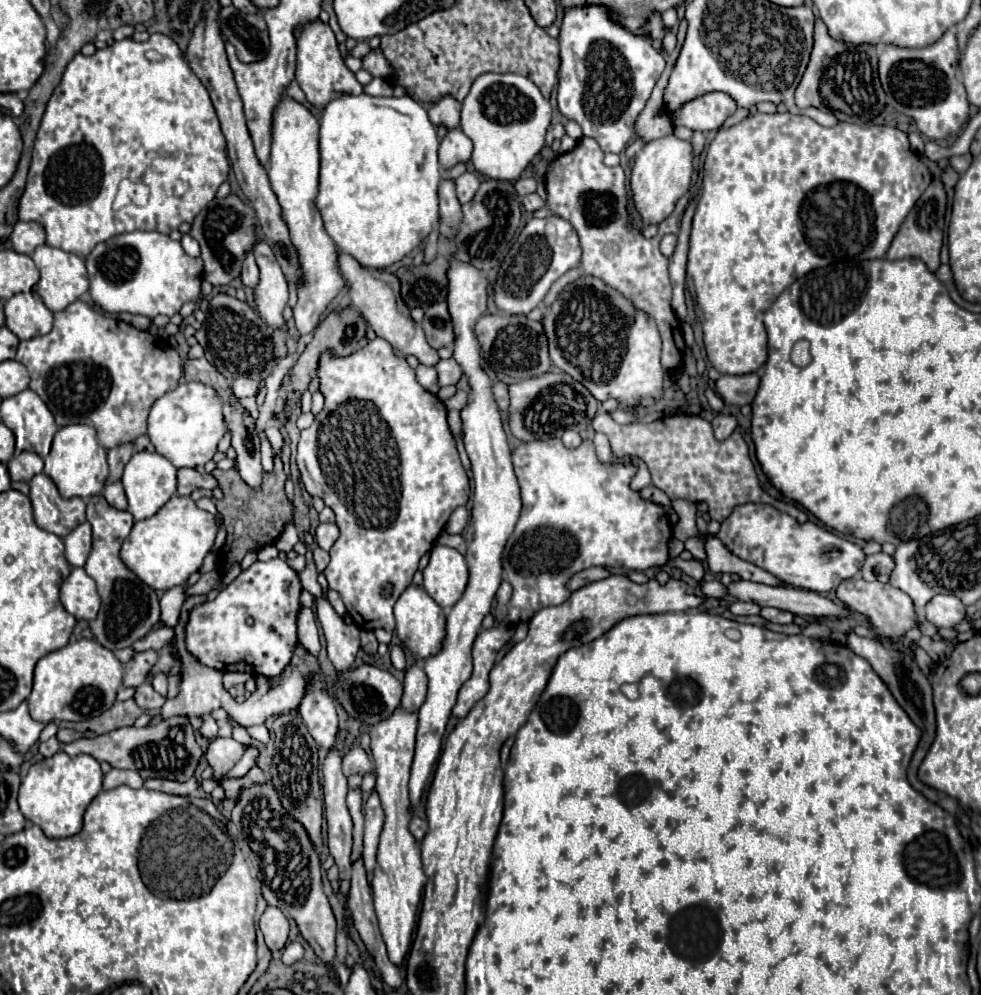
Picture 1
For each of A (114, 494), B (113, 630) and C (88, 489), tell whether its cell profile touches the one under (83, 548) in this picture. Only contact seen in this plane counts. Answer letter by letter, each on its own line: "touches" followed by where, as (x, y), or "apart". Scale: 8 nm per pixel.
A: apart
B: touches (92, 541)
C: apart

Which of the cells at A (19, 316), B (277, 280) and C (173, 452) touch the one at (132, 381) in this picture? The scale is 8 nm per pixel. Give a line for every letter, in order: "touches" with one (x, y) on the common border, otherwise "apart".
A: touches (41, 335)
B: apart
C: touches (155, 401)

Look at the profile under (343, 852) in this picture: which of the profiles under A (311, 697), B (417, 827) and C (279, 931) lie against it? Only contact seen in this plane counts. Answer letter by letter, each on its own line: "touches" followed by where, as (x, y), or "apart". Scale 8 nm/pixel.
A: touches (334, 743)
B: apart
C: apart

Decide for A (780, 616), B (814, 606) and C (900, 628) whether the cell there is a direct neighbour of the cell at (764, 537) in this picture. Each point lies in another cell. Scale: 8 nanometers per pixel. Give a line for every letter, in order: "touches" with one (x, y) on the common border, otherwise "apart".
A: apart
B: touches (805, 589)
C: touches (845, 579)

